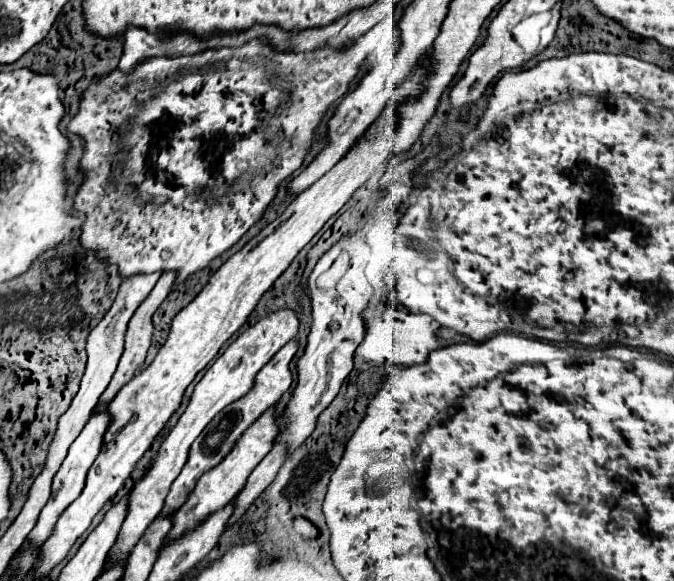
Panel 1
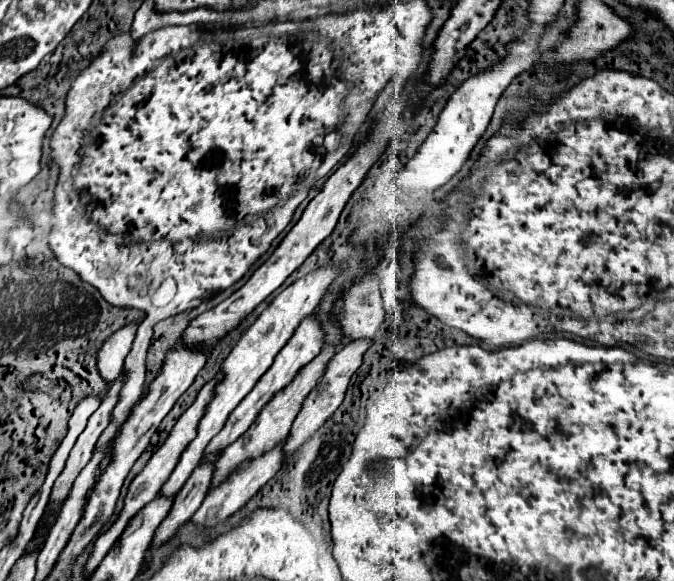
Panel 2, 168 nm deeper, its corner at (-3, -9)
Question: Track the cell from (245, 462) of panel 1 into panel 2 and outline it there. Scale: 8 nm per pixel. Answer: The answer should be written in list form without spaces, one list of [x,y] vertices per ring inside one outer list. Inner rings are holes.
[[[328,344],[312,362],[308,362],[308,364],[294,376],[292,384],[288,384],[286,388],[282,388],[282,390],[278,392],[278,396],[274,396],[274,398],[260,410],[260,414],[258,414],[258,418],[254,420],[254,424],[252,424],[238,440],[234,440],[234,444],[230,444],[230,448],[226,448],[226,452],[222,452],[220,460],[216,462],[216,472],[214,472],[214,478],[212,478],[212,486],[220,484],[220,482],[230,474],[230,470],[232,470],[236,464],[240,464],[240,462],[244,462],[244,460],[250,460],[250,458],[254,458],[254,456],[262,456],[264,452],[268,452],[270,448],[274,448],[274,444],[278,444],[282,438],[286,438],[286,436],[290,434],[290,426],[292,426],[292,422],[294,422],[294,416],[298,416],[304,398],[306,398],[306,396],[310,394],[310,390],[318,384],[318,380],[322,378],[324,370],[326,370],[326,366],[328,366],[328,362],[330,362],[330,358],[332,358],[336,352],[338,352],[338,348],[336,348],[334,344]]]

